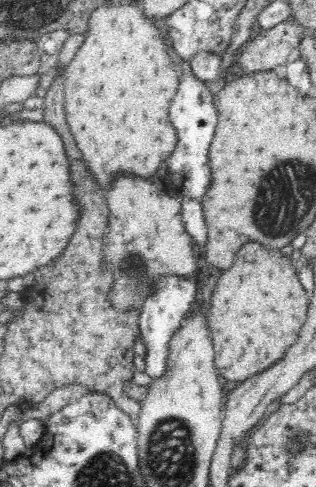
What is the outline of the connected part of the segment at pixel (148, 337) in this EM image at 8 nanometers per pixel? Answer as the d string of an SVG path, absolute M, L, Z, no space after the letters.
M164 277L156 283L156 289L139 309L138 323L140 340L144 343L145 373L153 379L160 379L168 373L168 355L174 332L181 326L183 319L192 309L196 295L195 278L180 280L177 277Z

